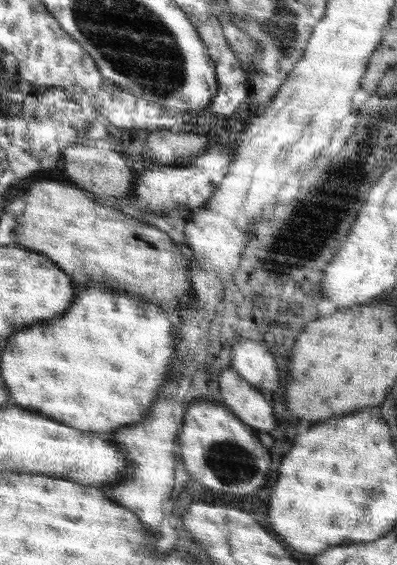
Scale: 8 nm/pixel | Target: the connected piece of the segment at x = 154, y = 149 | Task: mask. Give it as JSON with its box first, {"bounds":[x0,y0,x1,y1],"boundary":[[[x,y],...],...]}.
{"bounds":[145,129,207,166],"boundary":[[[157,129],[147,135],[145,147],[151,155],[149,161],[163,166],[197,163],[197,155],[207,147],[207,139],[183,130]]]}

